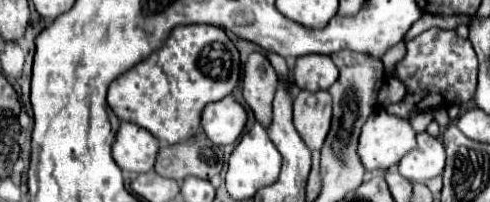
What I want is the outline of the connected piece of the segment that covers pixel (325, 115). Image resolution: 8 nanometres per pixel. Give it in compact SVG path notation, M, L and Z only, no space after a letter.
M299 91L293 101L293 125L311 151L319 151L331 125L331 95Z

